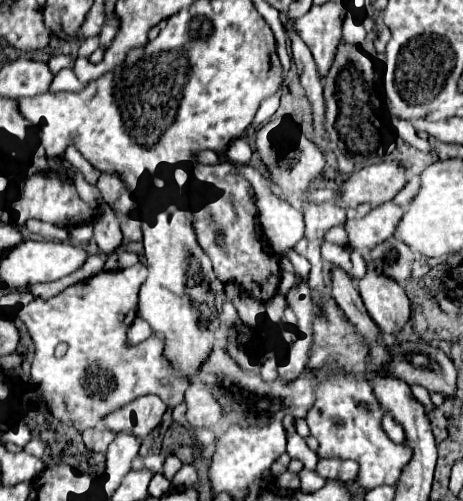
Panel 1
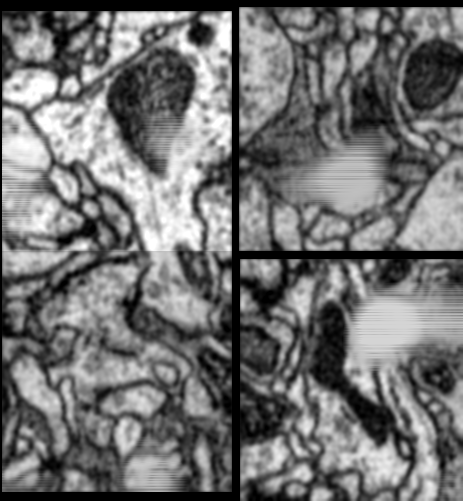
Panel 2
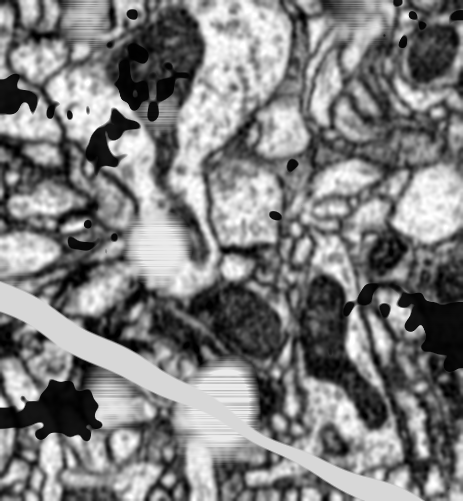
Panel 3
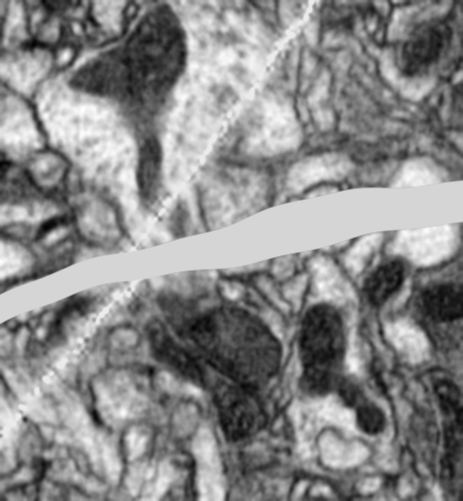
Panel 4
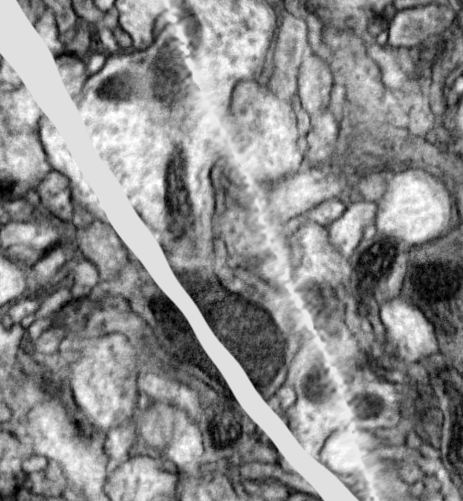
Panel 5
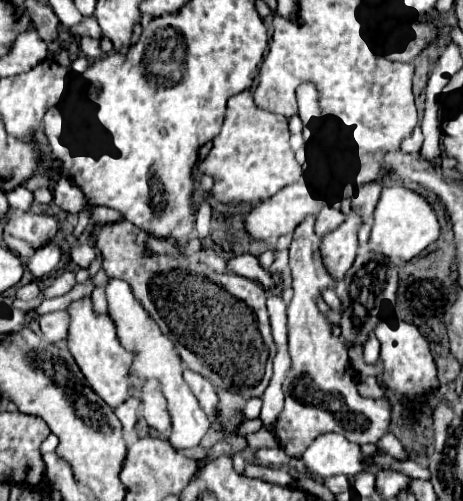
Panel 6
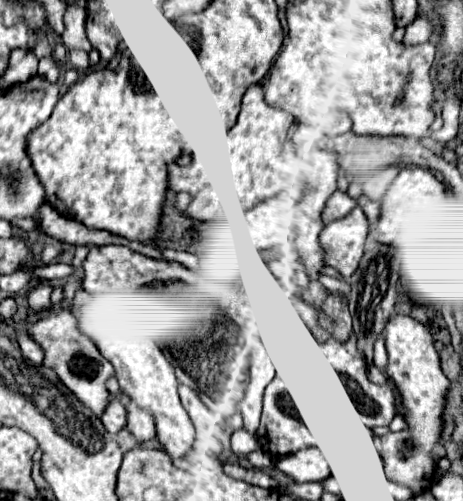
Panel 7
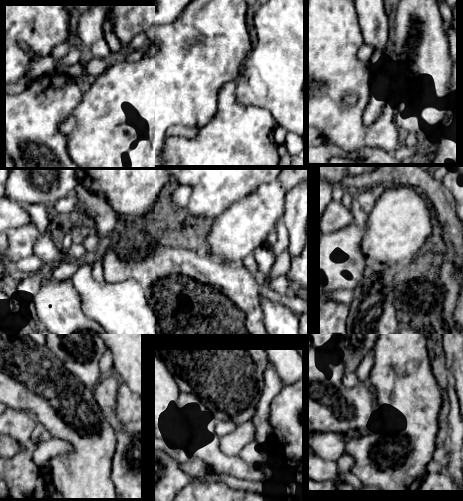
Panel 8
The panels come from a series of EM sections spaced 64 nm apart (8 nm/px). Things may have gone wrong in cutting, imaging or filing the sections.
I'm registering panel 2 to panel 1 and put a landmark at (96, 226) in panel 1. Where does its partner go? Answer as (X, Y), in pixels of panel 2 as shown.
(98, 237)

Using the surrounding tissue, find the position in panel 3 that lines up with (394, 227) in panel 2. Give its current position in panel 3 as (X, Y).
(394, 206)

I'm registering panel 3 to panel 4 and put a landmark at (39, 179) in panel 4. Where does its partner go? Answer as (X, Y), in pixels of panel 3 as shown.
(54, 173)

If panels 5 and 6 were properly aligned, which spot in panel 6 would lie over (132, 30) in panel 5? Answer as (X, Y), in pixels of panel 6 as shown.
(112, 34)

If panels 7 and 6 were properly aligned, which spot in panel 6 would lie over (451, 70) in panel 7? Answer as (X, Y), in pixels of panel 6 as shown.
(430, 88)

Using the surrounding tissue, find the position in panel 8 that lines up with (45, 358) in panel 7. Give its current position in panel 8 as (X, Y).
(49, 338)

